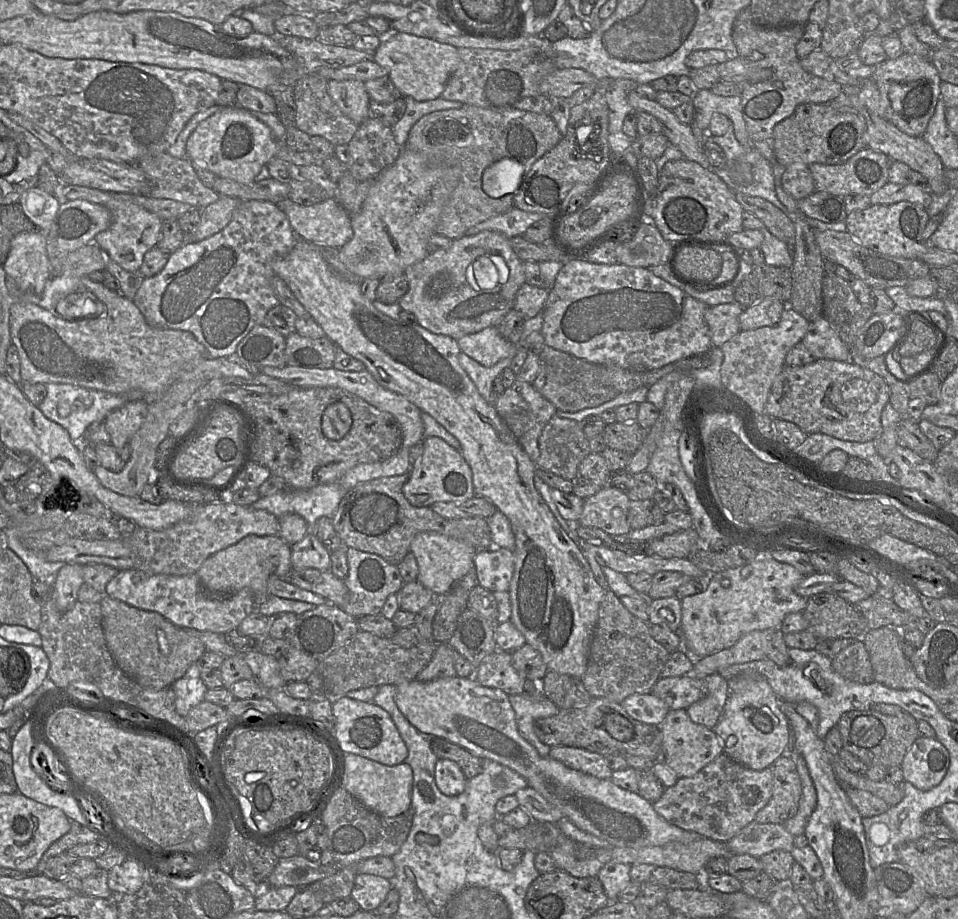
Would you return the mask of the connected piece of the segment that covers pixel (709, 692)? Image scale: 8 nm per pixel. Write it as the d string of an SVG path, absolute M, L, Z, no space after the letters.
M719 674L707 676L705 682L706 695L686 710L694 723L713 729L723 714L728 698L728 682Z

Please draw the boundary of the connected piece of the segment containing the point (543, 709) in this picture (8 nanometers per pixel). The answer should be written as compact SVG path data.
M529 693L509 695L510 704L515 712L520 735L529 742L542 757L547 757L551 747L543 744L533 730L536 719L554 716L560 710L544 695Z

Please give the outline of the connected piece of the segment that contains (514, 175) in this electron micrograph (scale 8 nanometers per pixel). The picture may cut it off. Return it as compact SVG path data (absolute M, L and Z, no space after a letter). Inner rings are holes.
M503 158L487 167L482 176L482 188L492 198L515 194L521 182L524 167L521 163Z

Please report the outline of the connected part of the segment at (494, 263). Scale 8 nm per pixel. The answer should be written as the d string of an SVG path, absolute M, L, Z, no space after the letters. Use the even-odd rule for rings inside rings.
M482 231L474 235L465 235L453 240L452 245L445 250L438 250L428 254L423 260L406 268L404 275L409 283L409 290L398 300L400 307L412 313L416 317L416 323L426 330L452 337L455 340L461 337L479 332L487 327L496 326L500 320L514 307L516 294L520 287L526 282L524 262L513 251L510 239L501 233L494 231Z

